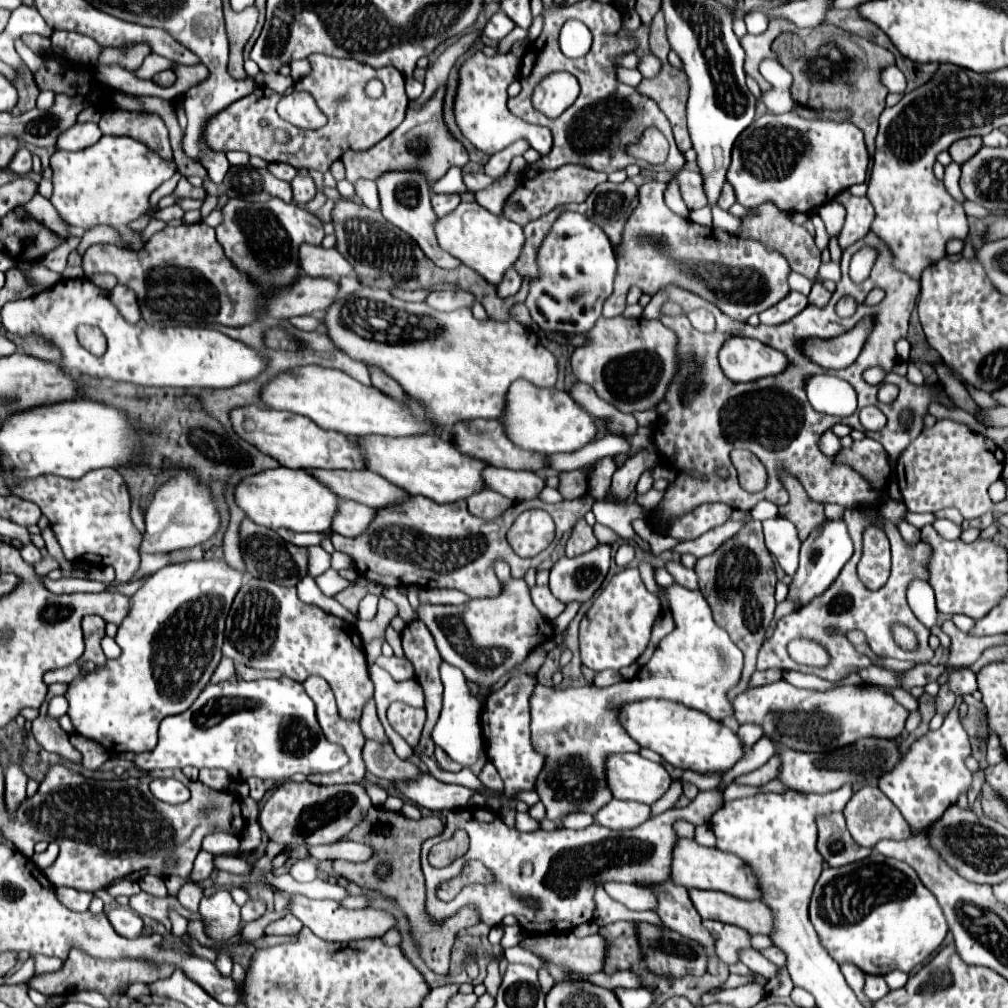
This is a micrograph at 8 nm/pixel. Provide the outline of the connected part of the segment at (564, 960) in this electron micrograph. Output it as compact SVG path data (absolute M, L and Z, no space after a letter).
M573 933L525 937L521 947L535 953L543 961L551 961L569 971L591 975L603 969L605 941L601 935L589 935L583 939Z

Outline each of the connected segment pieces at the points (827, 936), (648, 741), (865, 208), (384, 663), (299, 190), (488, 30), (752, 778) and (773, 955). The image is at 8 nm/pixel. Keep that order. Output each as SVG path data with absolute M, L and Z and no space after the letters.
M873 853L863 861L839 869L823 869L819 881L815 883L809 917L831 957L839 965L853 963L867 975L887 975L895 969L911 973L913 967L925 961L947 935L947 921L935 895L921 883L909 865L881 853Z
M663 699L633 701L621 707L617 719L623 729L627 729L629 737L633 737L641 747L659 753L673 767L691 769L697 773L727 771L745 755L739 737L731 729L727 729L719 721L713 721L705 713L689 709L681 703Z
M843 191L841 195L837 195L835 201L847 209L847 219L845 219L847 233L839 235L839 245L843 249L847 249L859 237L865 237L869 233L875 211L873 211L873 205L869 203L867 197L855 197L849 191Z
M379 659L377 665L383 667L383 669L385 669L385 671L395 679L395 681L413 679L413 671L411 671L411 667L399 667L399 661L397 661L397 665L393 667L393 665L391 665L391 659Z
M297 175L293 181L291 181L291 187L293 187L293 201L295 203L307 203L315 197L315 183L309 175Z
M495 13L489 23L485 25L485 37L489 39L503 39L505 35L509 35L513 31L515 23L505 15L505 13Z
M771 757L763 767L747 773L747 775L741 775L735 779L735 783L739 785L765 785L769 781L773 781L773 777L777 777L779 773L779 757Z
M777 947L763 949L763 951L761 951L761 955L763 955L763 957L767 957L769 961L773 961L775 965L785 965L785 953L783 953L781 949L777 949Z

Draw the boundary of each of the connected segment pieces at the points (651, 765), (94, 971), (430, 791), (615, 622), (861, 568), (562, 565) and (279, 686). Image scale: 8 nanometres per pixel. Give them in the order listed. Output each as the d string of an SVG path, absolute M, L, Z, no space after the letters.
M615 753L607 757L605 779L615 799L629 799L651 805L671 785L661 763L643 759L639 753Z
M71 951L63 969L55 971L55 973L41 973L31 977L29 987L37 989L43 995L67 995L73 991L81 991L81 989L93 989L99 991L101 995L105 995L107 999L111 999L113 995L117 995L121 989L127 989L131 983L135 981L143 981L143 983L153 983L161 977L169 977L173 973L171 965L161 965L155 967L151 963L145 961L137 961L137 959L117 959L117 961L101 961L95 959L83 951Z
M423 773L417 781L409 781L409 783L399 781L395 785L401 791L401 797L409 799L411 803L417 803L419 807L427 807L431 811L465 809L469 799L477 793L475 789L463 785L441 783L429 773Z
M639 569L619 571L595 599L587 615L581 619L579 649L583 665L595 671L605 671L605 669L619 671L621 667L635 663L649 643L651 627L659 611L661 605L657 597L645 589Z
M865 527L863 533L863 555L857 565L859 579L867 589L879 589L887 583L891 571L889 539L881 527Z
M597 545L581 557L561 557L551 569L549 587L563 601L585 603L601 587L611 561L611 545Z
M239 675L219 685L207 685L191 709L181 715L165 717L159 727L159 743L155 749L137 753L133 759L133 763L143 771L183 769L187 765L197 769L219 767L225 769L233 781L247 781L249 777L285 781L295 773L331 773L341 769L347 761L345 751L325 739L317 721L315 703L303 691L301 683L289 677L243 681Z

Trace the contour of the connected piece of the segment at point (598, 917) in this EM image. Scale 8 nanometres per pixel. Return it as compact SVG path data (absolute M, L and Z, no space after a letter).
M603 885L595 887L595 915L593 919L597 921L597 925L605 925L605 923L615 923L619 919L625 921L651 921L655 925L661 925L659 917L655 917L655 913L651 911L631 911L631 909L623 909L617 901L613 901Z

